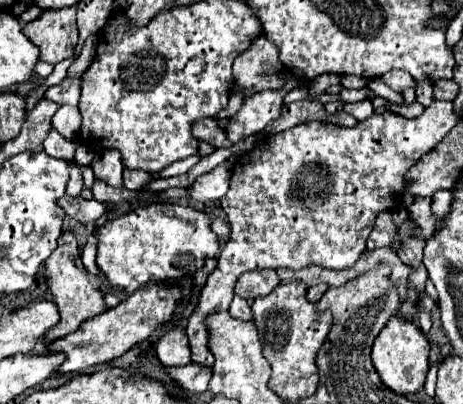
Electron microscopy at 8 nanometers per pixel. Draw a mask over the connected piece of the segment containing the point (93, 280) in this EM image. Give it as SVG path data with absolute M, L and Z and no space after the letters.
M71 232L61 234L61 242L59 242L57 250L49 256L49 262L45 262L43 276L47 278L53 302L57 302L57 308L61 312L61 322L53 330L49 330L49 334L45 334L47 344L75 332L85 320L95 318L95 316L99 316L99 314L103 314L107 310L107 304L105 304L103 294L99 290L97 276L85 270L85 266L81 262L81 256L79 256L77 240L75 240L75 236Z

